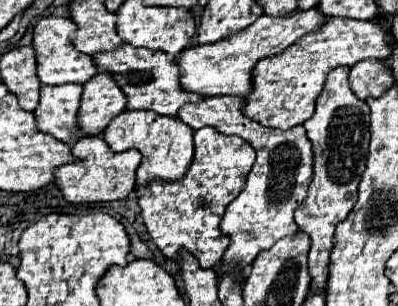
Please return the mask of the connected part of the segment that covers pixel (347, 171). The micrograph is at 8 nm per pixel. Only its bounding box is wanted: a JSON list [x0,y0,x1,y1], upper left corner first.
[296,68,370,288]

